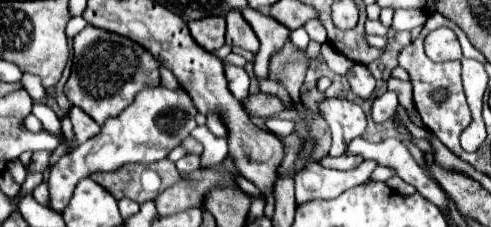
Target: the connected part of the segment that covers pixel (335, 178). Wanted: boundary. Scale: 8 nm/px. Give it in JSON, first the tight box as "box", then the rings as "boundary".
{"box":[295,160,377,206],"boundary":[[[363,160],[355,170],[329,170],[317,162],[309,162],[295,176],[295,202],[297,206],[311,200],[329,200],[337,198],[347,188],[363,184],[369,180],[371,172],[377,168],[375,160]]]}

